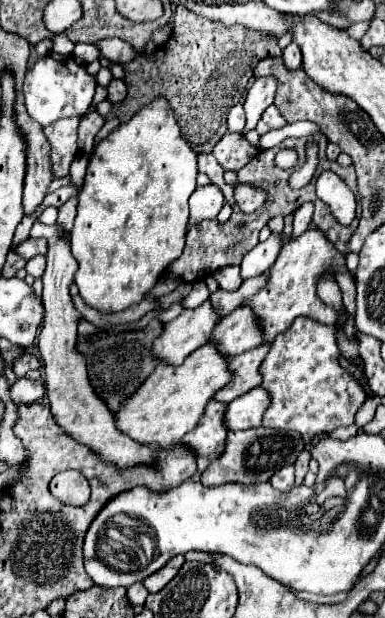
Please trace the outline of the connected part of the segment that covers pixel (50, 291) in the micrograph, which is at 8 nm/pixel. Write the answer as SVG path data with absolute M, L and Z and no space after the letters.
M36 220L30 231L31 238L47 237L49 239L49 251L47 251L47 269L43 273L43 305L45 305L45 321L39 333L39 353L43 357L45 365L45 385L47 385L47 397L49 407L53 413L55 423L71 435L77 443L89 447L103 463L109 463L117 469L131 469L137 465L155 465L159 461L159 455L155 447L139 445L129 435L123 435L115 427L115 417L109 411L109 407L103 403L103 399L95 393L89 377L83 355L75 351L77 341L77 325L83 319L81 313L71 303L69 285L73 283L73 275L77 271L77 261L71 255L69 239L63 239L59 235L59 227L55 225L43 225Z

